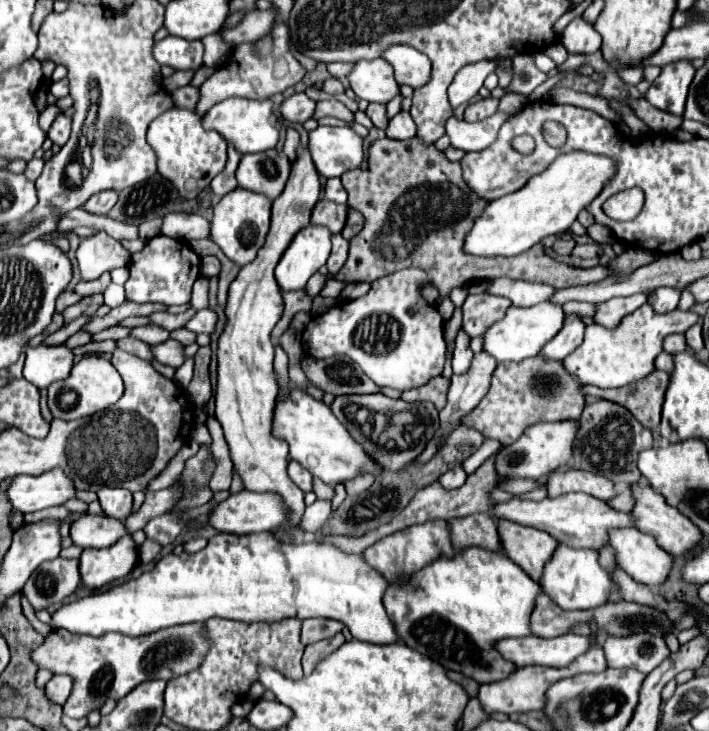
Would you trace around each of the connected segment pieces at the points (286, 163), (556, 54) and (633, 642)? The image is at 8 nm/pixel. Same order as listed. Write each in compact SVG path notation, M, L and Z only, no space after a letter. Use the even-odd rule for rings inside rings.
M280 150L244 154L236 170L238 186L276 200L290 174L290 160Z
M556 42L556 44L552 44L552 48L544 48L544 52L556 62L556 66L562 66L562 62L566 60L566 56L568 56L568 52L566 52L566 48L560 44L560 42Z
M608 636L604 642L604 656L610 668L632 668L650 674L668 658L670 650L658 636Z

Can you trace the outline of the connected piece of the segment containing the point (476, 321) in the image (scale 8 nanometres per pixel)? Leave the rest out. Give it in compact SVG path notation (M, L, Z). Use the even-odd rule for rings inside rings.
M488 292L470 294L462 306L462 312L464 312L462 328L464 328L464 332L468 332L470 338L482 336L484 328L488 328L488 324L492 324L492 320L498 320L500 316L504 316L504 312L510 304L512 302L508 298L494 296Z

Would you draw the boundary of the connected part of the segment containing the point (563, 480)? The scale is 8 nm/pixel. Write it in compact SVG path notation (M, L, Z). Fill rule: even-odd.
M568 470L568 472L554 472L548 478L548 496L560 496L566 492L584 492L598 500L610 500L616 496L614 484L600 476L586 470Z

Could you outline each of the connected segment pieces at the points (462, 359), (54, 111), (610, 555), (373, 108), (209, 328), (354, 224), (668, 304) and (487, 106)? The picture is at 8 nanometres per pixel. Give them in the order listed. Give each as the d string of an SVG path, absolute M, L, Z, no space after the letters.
M460 330L458 338L456 338L456 350L454 350L454 358L452 358L452 368L454 374L466 374L470 370L472 364L472 350L470 350L470 338Z
M56 104L48 106L48 108L40 114L40 126L42 126L44 130L48 130L48 128L50 128L50 124L52 124L52 120L54 120L60 112L62 112L62 110L60 110Z
M602 546L600 548L600 564L604 564L604 568L608 568L608 572L612 572L612 568L616 566L616 560L614 560L614 552L610 546Z
M370 102L366 116L374 122L376 128L386 130L388 128L388 116L386 116L386 104L378 104L378 102Z
M204 308L204 310L198 310L188 322L186 322L186 330L194 332L194 334L212 334L214 332L214 326L216 326L216 312L212 312L210 308Z
M348 208L348 218L346 218L346 226L344 226L344 230L342 230L342 236L346 238L346 240L350 240L350 238L354 238L360 230L362 230L362 224L364 220L362 220L362 214L358 214L356 210L352 210L352 208Z
M666 286L658 288L656 292L652 292L652 294L648 296L648 304L650 304L656 312L660 312L660 314L672 312L672 310L678 306L678 300L680 300L680 290L676 290L676 288L666 288Z
M488 98L488 100L478 100L466 108L466 122L478 122L488 116L492 116L498 110L498 98Z

